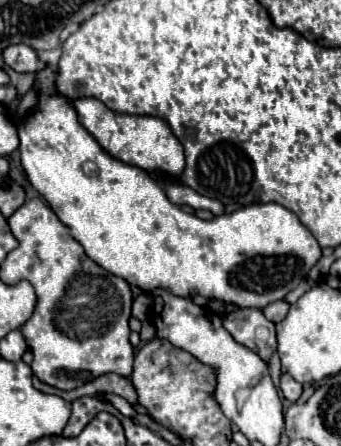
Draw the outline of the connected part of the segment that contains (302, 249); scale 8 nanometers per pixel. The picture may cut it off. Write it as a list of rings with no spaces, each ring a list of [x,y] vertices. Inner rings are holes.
[[[45,68],[45,70],[39,72],[41,98],[39,98],[37,110],[31,112],[31,114],[19,124],[19,128],[17,128],[17,130],[19,130],[19,142],[21,142],[21,144],[19,144],[21,164],[23,164],[23,170],[25,170],[27,178],[29,178],[29,182],[33,184],[33,188],[47,200],[47,204],[51,206],[51,210],[59,216],[61,224],[69,228],[71,236],[85,248],[87,256],[89,256],[95,264],[99,264],[101,268],[105,268],[107,272],[111,272],[111,274],[115,274],[115,276],[125,278],[129,284],[141,288],[143,292],[153,292],[155,288],[167,288],[169,292],[173,292],[173,294],[177,294],[177,296],[183,296],[183,298],[193,296],[193,294],[199,294],[199,296],[205,296],[205,298],[221,300],[221,302],[225,302],[225,304],[237,304],[239,308],[265,308],[265,306],[269,306],[269,304],[273,304],[273,302],[277,302],[277,300],[283,300],[293,288],[297,288],[297,284],[299,284],[299,282],[309,274],[309,270],[319,262],[319,258],[321,258],[321,246],[317,244],[317,240],[313,238],[313,234],[299,222],[299,218],[297,218],[291,210],[283,208],[281,204],[275,204],[275,202],[251,204],[251,206],[245,206],[245,208],[241,208],[241,210],[237,210],[237,212],[215,216],[215,218],[211,218],[211,220],[201,220],[201,218],[197,218],[197,216],[193,216],[193,214],[183,212],[179,206],[171,204],[171,202],[167,200],[167,196],[165,196],[163,186],[157,184],[157,180],[155,180],[149,172],[145,172],[145,170],[141,170],[141,168],[137,168],[137,166],[129,166],[129,164],[125,164],[125,162],[119,162],[119,160],[107,156],[107,154],[101,150],[101,146],[97,144],[97,140],[79,124],[77,114],[75,114],[71,102],[69,102],[63,94],[59,94],[59,92],[55,90],[53,78],[55,78],[55,74],[53,74],[49,68]],[[85,162],[95,162],[97,168],[99,168],[99,172],[97,172],[95,176],[87,176],[87,174],[83,172],[83,168],[81,168],[81,164],[85,164]]]

